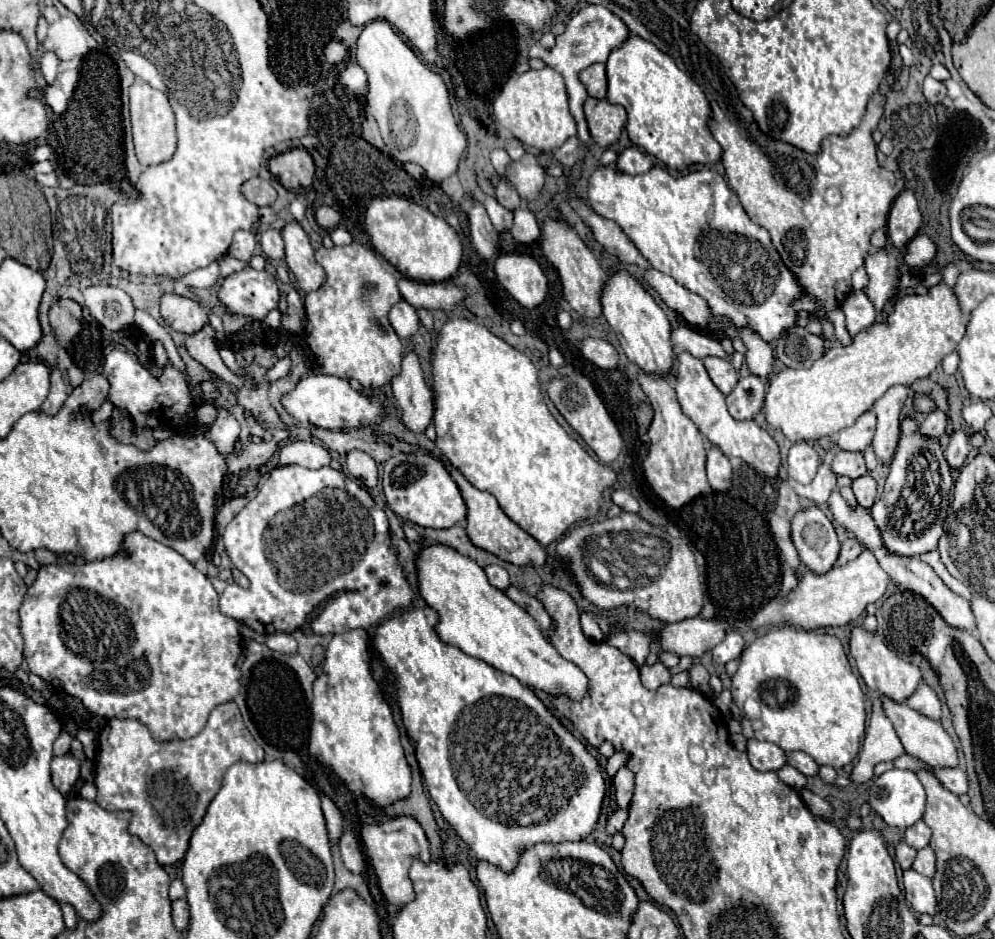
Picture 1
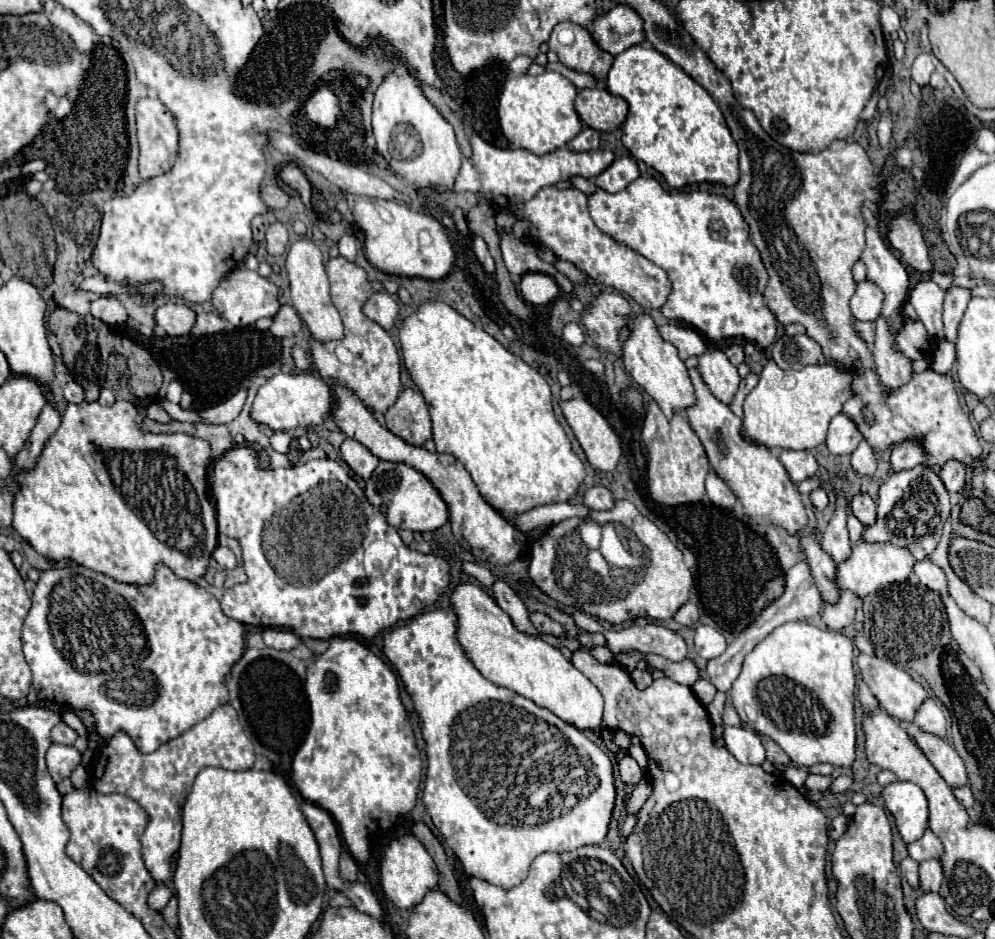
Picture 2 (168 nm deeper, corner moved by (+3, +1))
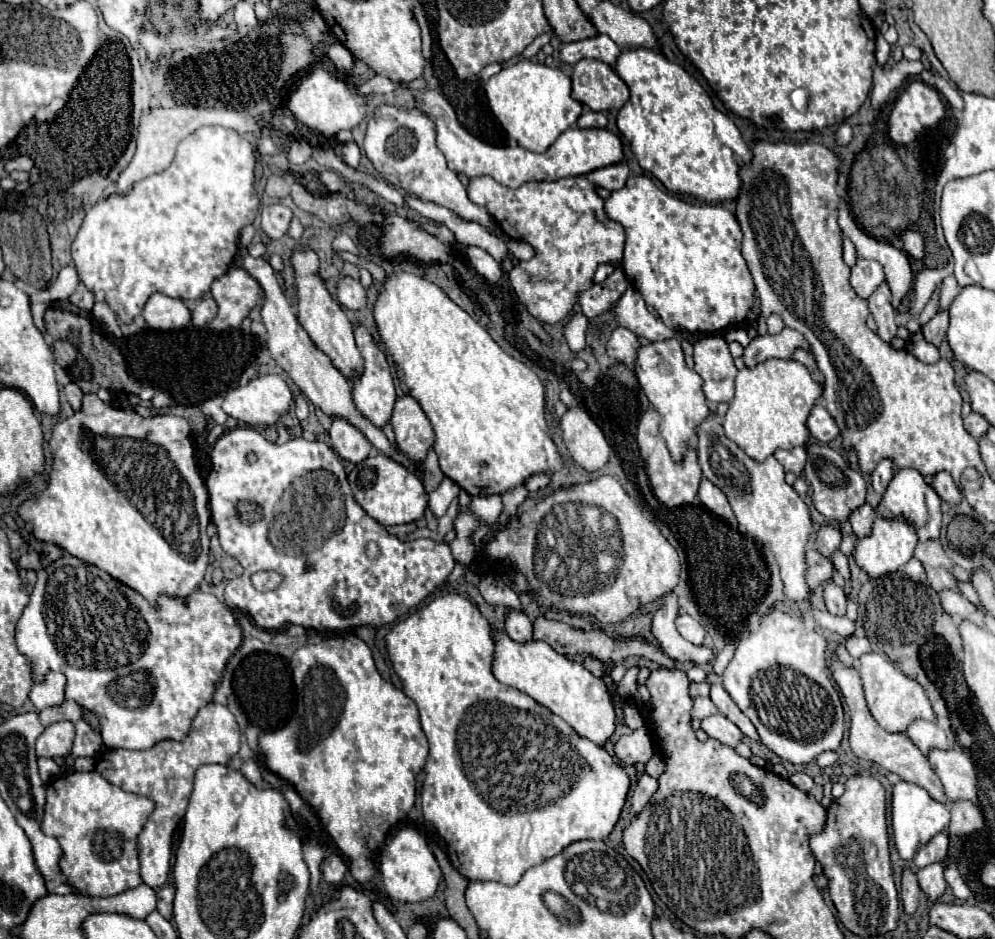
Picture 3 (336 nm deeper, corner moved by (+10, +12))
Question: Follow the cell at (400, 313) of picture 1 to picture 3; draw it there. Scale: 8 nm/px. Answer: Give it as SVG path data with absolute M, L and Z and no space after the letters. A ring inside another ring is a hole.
M345 276L335 286L335 298L347 310L361 310L367 302L367 292L359 284L359 280L353 280L351 276Z

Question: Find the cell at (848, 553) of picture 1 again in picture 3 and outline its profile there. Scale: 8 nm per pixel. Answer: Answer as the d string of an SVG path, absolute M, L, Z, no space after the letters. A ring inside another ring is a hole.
M899 470L887 492L881 498L881 504L877 506L877 514L881 518L899 518L903 516L907 522L911 522L917 530L917 536L921 542L925 540L937 540L941 532L941 498L937 492L923 480L923 476L917 470Z

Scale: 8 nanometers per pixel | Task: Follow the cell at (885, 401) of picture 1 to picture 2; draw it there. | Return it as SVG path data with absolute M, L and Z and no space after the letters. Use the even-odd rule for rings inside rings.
M878 317L876 319L876 341L874 341L872 353L874 353L876 373L878 373L884 393L896 391L904 387L908 379L912 379L912 363L904 355L892 349L892 339L894 335L890 333L886 319Z

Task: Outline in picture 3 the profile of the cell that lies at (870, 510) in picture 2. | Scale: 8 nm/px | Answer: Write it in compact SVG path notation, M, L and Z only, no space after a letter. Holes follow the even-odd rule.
M865 504L865 506L857 508L857 510L853 510L849 522L851 522L853 534L855 534L857 538L869 536L871 526L873 526L873 522L875 522L875 510L873 510L869 504Z

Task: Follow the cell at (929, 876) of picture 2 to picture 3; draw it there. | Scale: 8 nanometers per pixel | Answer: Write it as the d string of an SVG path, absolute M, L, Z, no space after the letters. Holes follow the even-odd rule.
M931 864L923 870L917 872L919 878L919 886L921 890L929 896L929 900L939 900L943 896L943 892L947 890L947 882L943 878L943 866L941 864Z

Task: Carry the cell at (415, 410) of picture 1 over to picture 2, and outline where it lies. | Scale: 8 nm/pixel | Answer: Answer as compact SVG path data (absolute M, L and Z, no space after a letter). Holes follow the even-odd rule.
M404 389L384 417L386 427L412 445L424 445L432 435L428 407L418 389Z

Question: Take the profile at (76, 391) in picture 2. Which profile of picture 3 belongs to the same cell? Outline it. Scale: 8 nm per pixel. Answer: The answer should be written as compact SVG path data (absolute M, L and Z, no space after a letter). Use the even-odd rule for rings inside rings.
M71 382L71 384L67 384L67 386L63 388L63 392L65 392L65 396L67 396L71 408L73 408L73 410L79 410L79 408L81 408L81 398L83 398L81 388Z

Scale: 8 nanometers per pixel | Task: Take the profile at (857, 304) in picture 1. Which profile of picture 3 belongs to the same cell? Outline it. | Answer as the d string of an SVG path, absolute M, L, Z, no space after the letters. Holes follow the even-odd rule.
M859 258L857 264L851 268L851 286L863 300L867 300L883 280L885 272L881 264L877 264L877 260Z

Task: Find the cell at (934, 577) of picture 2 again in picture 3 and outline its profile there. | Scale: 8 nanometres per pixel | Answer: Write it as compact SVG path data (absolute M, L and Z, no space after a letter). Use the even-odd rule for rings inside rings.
M911 558L907 564L905 564L905 574L911 578L911 580L917 580L917 582L927 582L927 576L925 576L925 570L923 570L923 566L921 566L921 562L919 560L915 560L915 558Z

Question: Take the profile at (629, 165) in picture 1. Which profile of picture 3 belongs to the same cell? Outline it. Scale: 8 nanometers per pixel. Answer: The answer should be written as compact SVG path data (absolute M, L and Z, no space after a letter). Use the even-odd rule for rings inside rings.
M613 164L613 166L607 166L607 168L601 168L601 170L595 170L591 174L585 176L587 180L591 180L593 184L613 192L613 190L621 190L625 184L627 184L627 178L629 178L629 168L627 164Z

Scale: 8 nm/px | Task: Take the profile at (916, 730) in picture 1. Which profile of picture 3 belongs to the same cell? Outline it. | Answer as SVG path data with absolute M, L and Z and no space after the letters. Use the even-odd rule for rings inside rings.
M933 750L929 754L929 764L939 776L949 800L969 800L973 804L979 804L977 774L971 758L963 750Z

